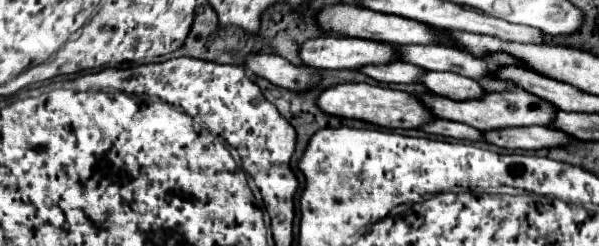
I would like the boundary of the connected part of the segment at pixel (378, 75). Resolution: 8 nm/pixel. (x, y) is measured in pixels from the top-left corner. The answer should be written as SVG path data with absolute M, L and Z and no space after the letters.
M389 62L383 66L363 66L359 68L365 76L373 78L379 84L407 84L407 82L417 82L421 74L427 70L417 70L417 66L409 66L405 62Z

